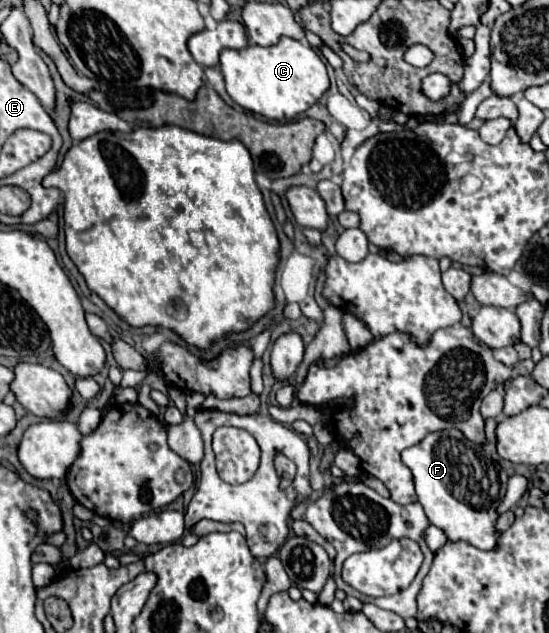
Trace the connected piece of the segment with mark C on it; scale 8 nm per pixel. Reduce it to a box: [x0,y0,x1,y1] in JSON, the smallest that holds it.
[219,36,329,120]

